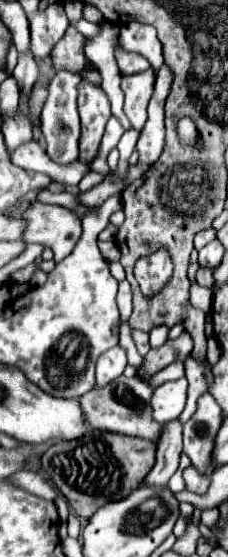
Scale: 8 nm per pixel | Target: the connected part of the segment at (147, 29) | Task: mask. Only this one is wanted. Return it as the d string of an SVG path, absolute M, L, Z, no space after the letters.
M132 21L132 23L124 25L120 29L120 43L128 51L142 53L152 63L154 71L158 71L160 65L164 63L162 45L160 45L160 39L158 39L156 29L152 25L138 23L138 21Z

